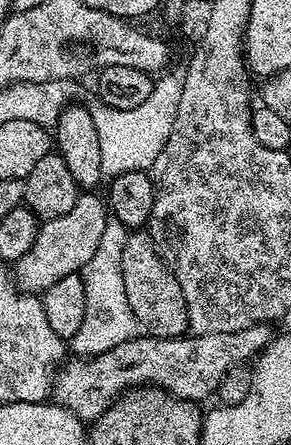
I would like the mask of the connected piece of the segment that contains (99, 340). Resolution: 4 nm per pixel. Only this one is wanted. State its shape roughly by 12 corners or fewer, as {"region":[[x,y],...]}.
{"region":[[109,221],[81,272],[85,317],[69,341],[100,355],[141,328],[121,263],[129,228]]}

